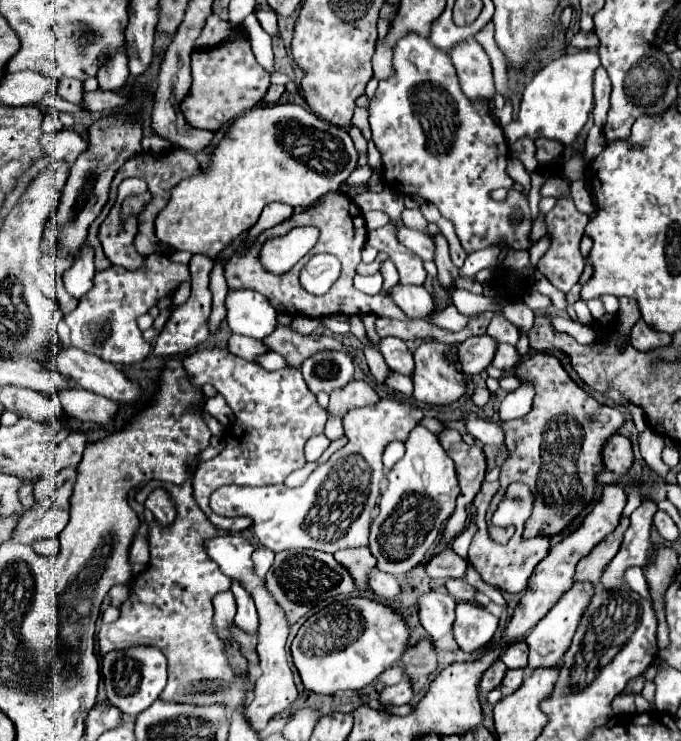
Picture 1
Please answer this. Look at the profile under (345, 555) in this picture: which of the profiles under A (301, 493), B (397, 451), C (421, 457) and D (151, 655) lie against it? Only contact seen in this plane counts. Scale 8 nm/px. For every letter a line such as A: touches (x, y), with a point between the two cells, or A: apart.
A: touches (350, 547)
B: apart
C: touches (373, 556)
D: apart

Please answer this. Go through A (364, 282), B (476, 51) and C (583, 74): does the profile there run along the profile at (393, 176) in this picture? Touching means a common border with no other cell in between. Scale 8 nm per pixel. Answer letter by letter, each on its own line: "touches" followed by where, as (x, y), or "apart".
A: apart
B: touches (459, 83)
C: touches (505, 137)

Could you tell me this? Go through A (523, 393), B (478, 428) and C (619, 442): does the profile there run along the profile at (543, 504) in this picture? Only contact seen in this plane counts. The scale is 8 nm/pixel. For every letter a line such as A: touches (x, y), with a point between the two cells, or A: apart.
A: touches (532, 403)
B: touches (503, 432)
C: touches (603, 448)

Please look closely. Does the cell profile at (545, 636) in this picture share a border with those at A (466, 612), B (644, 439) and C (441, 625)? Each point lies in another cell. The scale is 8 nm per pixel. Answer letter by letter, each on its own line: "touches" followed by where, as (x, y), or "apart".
A: apart
B: apart
C: apart

